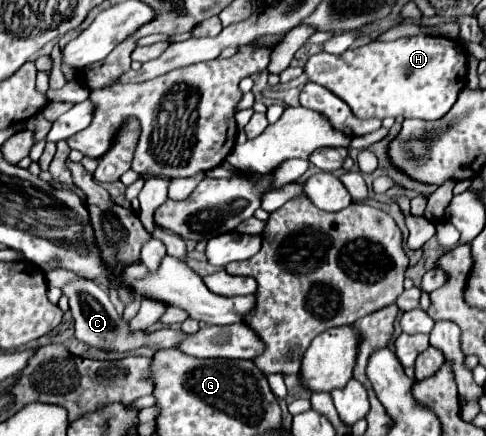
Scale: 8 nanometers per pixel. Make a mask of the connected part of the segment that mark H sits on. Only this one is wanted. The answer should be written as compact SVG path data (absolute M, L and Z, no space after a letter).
M412 36L392 42L370 40L340 56L318 52L308 58L304 72L310 82L316 82L342 98L362 120L384 120L388 116L438 120L454 106L458 92L466 86L466 62L468 54L458 40Z

